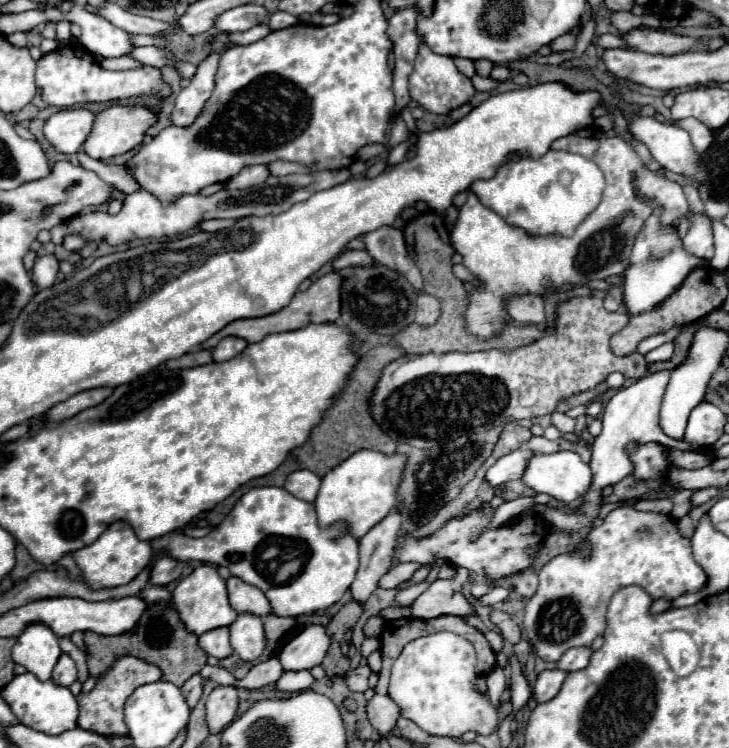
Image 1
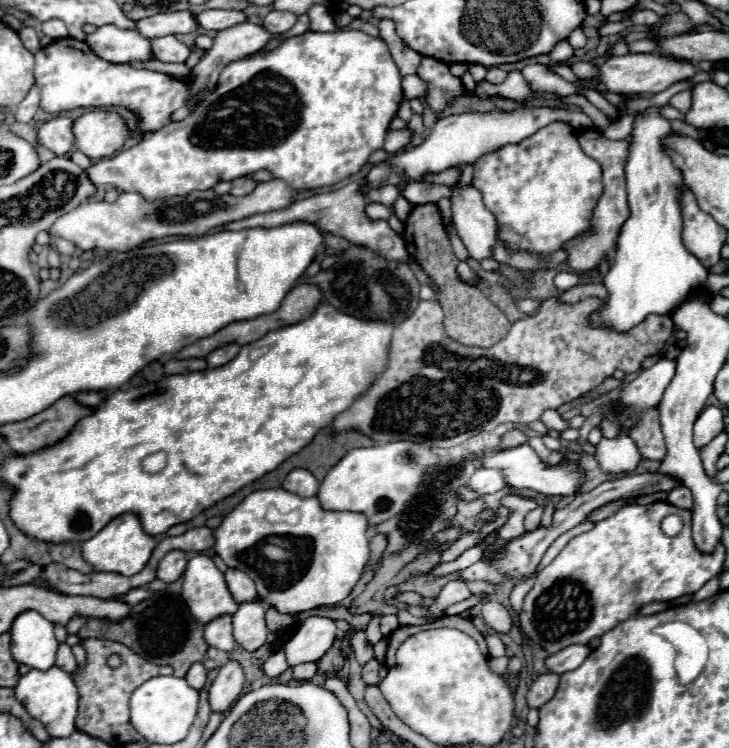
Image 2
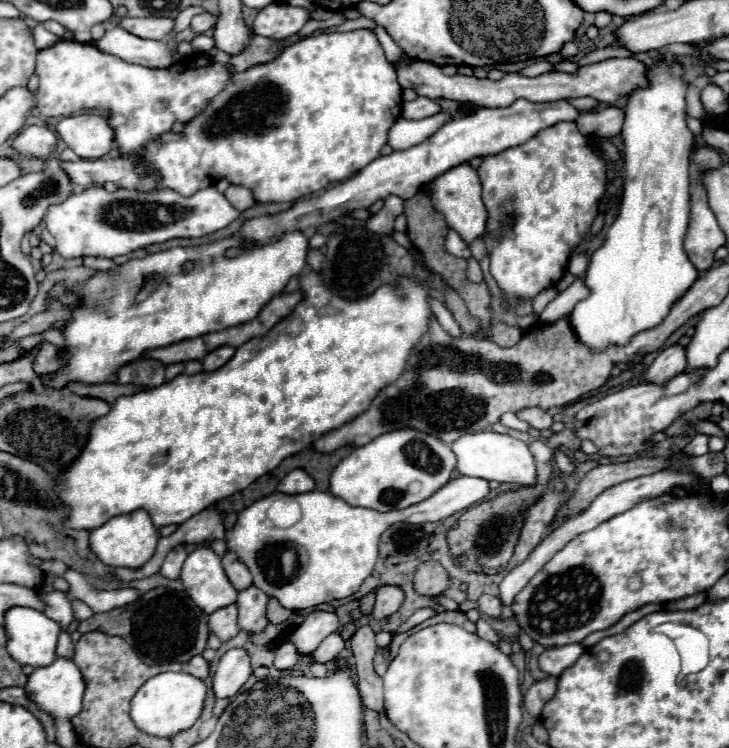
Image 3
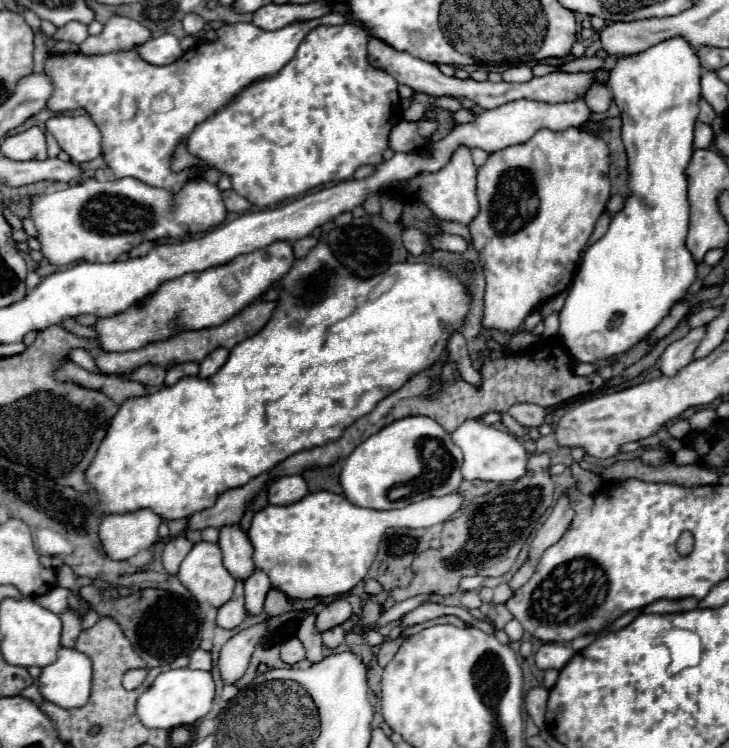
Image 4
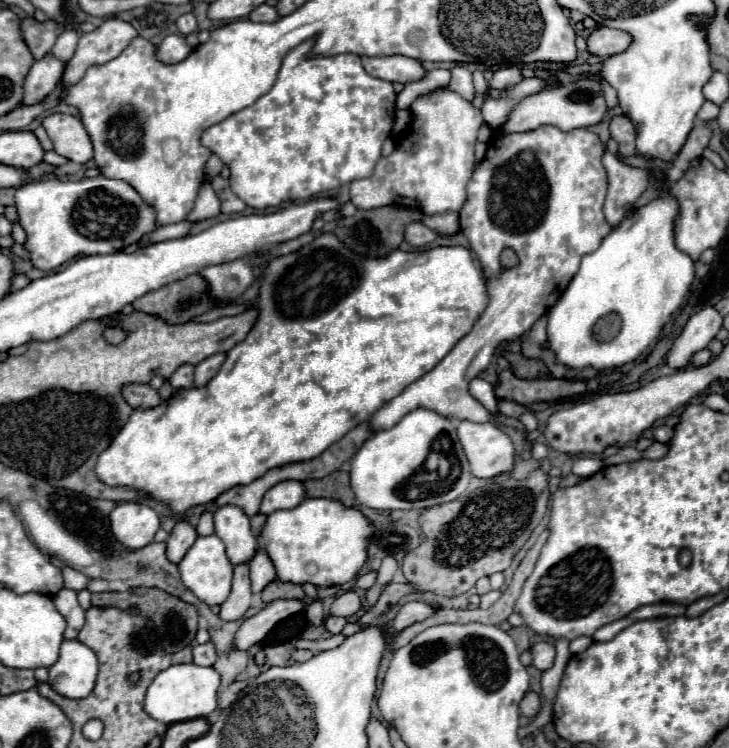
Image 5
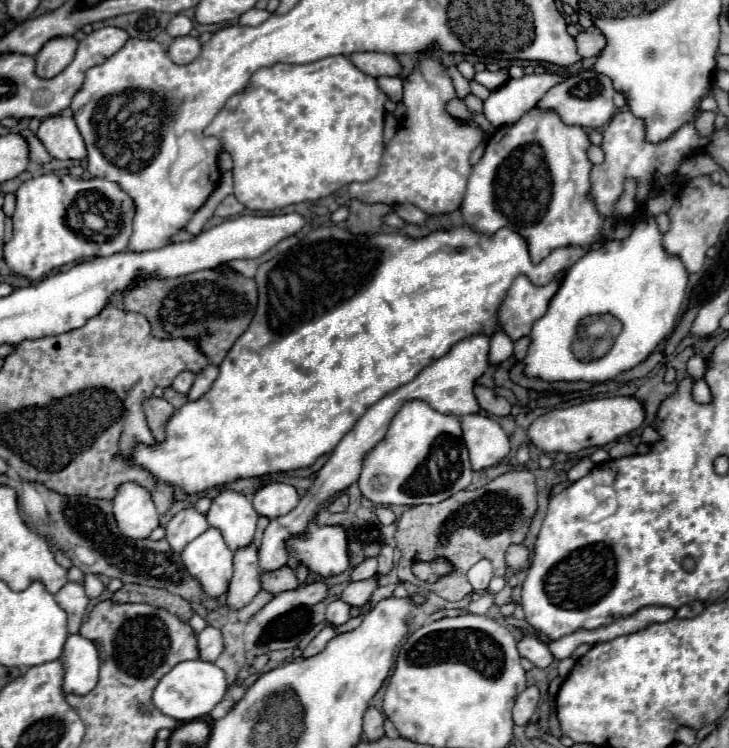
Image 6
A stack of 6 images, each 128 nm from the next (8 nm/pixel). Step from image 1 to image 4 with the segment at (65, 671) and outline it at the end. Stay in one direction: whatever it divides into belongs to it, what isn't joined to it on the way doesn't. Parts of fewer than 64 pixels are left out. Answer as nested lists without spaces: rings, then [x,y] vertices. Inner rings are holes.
[[[66,610],[60,614],[60,620],[62,620],[62,646],[72,648],[78,634],[82,632],[82,618],[72,610]]]

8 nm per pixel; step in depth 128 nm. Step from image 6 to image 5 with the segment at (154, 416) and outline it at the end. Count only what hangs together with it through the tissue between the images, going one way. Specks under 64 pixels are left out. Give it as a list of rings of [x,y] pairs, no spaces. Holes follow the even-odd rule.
[[[128,384],[124,386],[124,398],[128,400],[128,404],[132,408],[154,408],[162,402],[162,398],[158,396],[158,392],[154,388],[150,388],[148,384]]]

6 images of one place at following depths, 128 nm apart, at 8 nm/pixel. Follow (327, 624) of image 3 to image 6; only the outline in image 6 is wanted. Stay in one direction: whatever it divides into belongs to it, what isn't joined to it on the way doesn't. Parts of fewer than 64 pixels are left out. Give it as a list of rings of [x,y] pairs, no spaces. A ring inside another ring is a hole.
[[[374,574],[372,578],[350,582],[346,586],[346,590],[342,592],[342,600],[348,602],[350,606],[364,606],[370,600],[372,592],[378,588],[378,578],[380,578],[380,574]]]

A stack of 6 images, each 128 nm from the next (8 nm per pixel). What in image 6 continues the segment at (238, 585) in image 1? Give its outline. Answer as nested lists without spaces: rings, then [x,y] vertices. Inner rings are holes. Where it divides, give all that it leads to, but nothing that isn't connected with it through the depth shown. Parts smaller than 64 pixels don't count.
[[[220,490],[212,498],[212,506],[206,514],[208,524],[220,528],[228,548],[236,550],[252,542],[258,514],[252,500],[236,490]]]

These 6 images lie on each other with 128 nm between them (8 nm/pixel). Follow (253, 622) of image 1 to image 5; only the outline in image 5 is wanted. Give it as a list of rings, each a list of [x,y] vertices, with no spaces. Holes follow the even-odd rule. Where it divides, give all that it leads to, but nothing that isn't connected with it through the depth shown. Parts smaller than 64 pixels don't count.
[[[258,548],[250,560],[250,578],[252,578],[254,592],[262,592],[262,588],[276,578],[274,564],[272,564],[270,556],[266,554],[266,550],[262,550],[262,548]]]

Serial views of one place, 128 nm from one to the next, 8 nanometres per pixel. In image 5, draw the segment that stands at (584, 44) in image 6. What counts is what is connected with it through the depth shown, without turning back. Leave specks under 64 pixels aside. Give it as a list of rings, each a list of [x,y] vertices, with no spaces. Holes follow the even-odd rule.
[[[596,28],[586,38],[588,52],[596,54],[600,58],[608,58],[616,52],[624,52],[624,48],[628,48],[628,44],[630,44],[630,36],[626,32],[612,30],[612,28]]]

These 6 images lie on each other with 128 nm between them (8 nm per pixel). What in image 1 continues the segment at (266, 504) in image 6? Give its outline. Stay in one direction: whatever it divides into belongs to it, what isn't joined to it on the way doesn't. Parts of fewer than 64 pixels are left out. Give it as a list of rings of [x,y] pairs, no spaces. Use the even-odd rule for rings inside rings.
[[[296,470],[286,478],[284,488],[300,500],[314,502],[316,494],[318,494],[318,488],[320,488],[320,478],[310,470]]]

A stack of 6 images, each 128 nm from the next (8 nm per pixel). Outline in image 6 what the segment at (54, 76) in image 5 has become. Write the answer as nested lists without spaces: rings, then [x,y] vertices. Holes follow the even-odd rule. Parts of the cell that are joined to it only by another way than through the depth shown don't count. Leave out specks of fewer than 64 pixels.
[[[58,36],[48,40],[36,54],[36,74],[44,78],[60,74],[74,60],[74,46],[78,46],[78,40],[74,36]]]

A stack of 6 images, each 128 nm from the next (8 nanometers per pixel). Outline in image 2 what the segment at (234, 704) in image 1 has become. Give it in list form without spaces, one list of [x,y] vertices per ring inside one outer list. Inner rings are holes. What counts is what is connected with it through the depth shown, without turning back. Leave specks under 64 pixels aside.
[[[228,660],[220,666],[216,680],[210,686],[210,708],[214,712],[226,712],[238,698],[244,686],[244,670],[240,662]]]

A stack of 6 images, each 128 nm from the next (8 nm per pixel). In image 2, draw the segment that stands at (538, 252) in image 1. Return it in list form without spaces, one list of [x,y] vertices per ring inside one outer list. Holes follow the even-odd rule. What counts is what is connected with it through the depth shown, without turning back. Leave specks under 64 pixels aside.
[[[588,128],[578,134],[578,142],[582,150],[594,158],[604,172],[604,194],[600,196],[594,216],[592,216],[592,230],[590,234],[582,234],[574,238],[572,242],[566,242],[564,248],[568,250],[568,264],[572,264],[574,270],[592,270],[600,264],[600,260],[616,246],[616,236],[628,218],[628,202],[626,202],[626,180],[624,180],[624,166],[628,156],[628,140],[608,140],[602,134],[596,134],[596,130]],[[454,184],[452,186],[450,202],[452,202],[452,222],[454,222],[454,228],[456,228],[458,236],[460,236],[460,240],[464,242],[466,250],[470,252],[470,256],[476,258],[476,260],[490,258],[492,256],[492,248],[498,242],[498,234],[496,234],[498,232],[498,224],[496,224],[496,218],[492,216],[492,212],[484,206],[482,194],[472,184],[470,186]]]

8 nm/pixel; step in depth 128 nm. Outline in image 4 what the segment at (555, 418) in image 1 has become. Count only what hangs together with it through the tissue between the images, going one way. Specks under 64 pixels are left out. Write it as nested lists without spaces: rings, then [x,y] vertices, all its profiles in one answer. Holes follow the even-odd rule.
[[[514,404],[508,414],[526,428],[536,428],[544,424],[544,408],[538,404]]]

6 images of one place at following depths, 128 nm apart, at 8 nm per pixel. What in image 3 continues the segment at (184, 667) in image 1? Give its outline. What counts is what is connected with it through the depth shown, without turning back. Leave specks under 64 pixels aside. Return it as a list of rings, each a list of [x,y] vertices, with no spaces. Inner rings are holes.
[[[154,588],[142,594],[136,602],[114,608],[110,612],[94,614],[82,620],[78,632],[102,630],[112,636],[122,636],[134,652],[146,664],[164,664],[164,660],[176,658],[178,662],[188,662],[192,656],[202,654],[208,640],[208,616],[192,602],[186,592],[174,592],[168,588]]]

